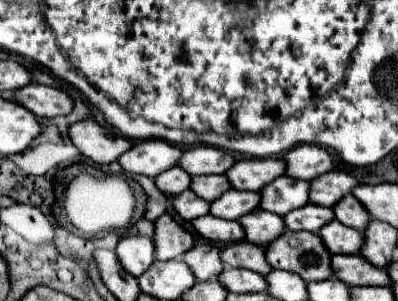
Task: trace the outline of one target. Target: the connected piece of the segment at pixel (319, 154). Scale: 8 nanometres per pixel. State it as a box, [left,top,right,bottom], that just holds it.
[286,146,334,180]

